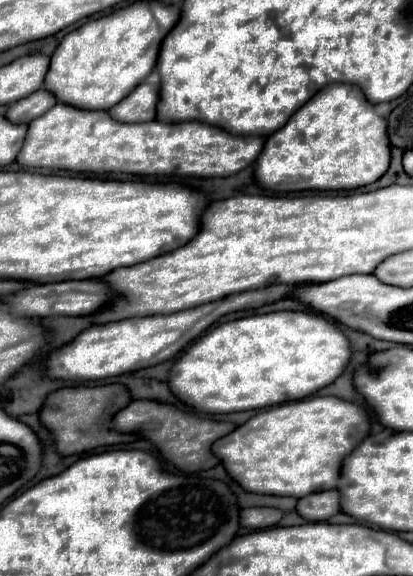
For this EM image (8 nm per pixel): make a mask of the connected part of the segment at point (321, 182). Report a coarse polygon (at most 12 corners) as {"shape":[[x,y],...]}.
{"shape":[[329,84],[265,138],[275,192],[349,190],[391,164],[387,118]]}

